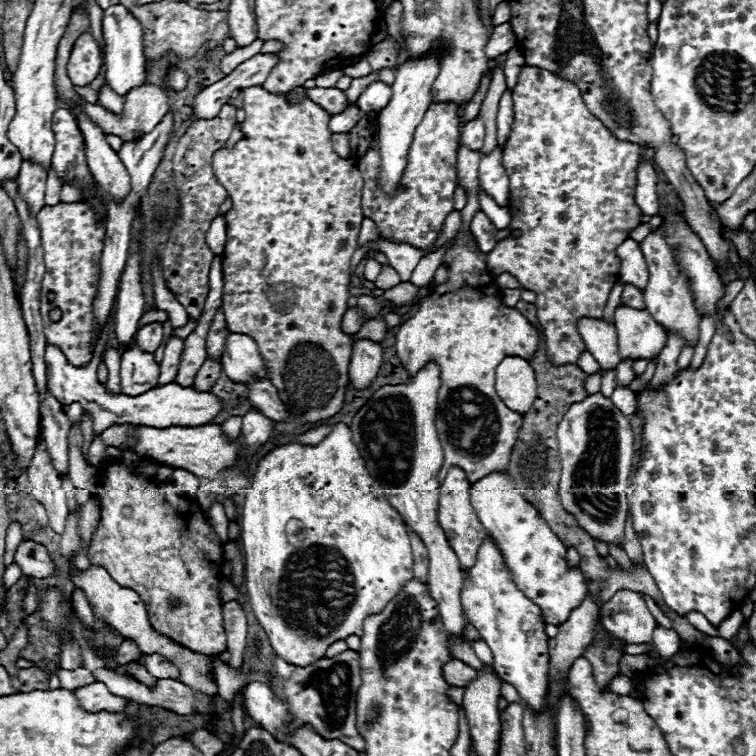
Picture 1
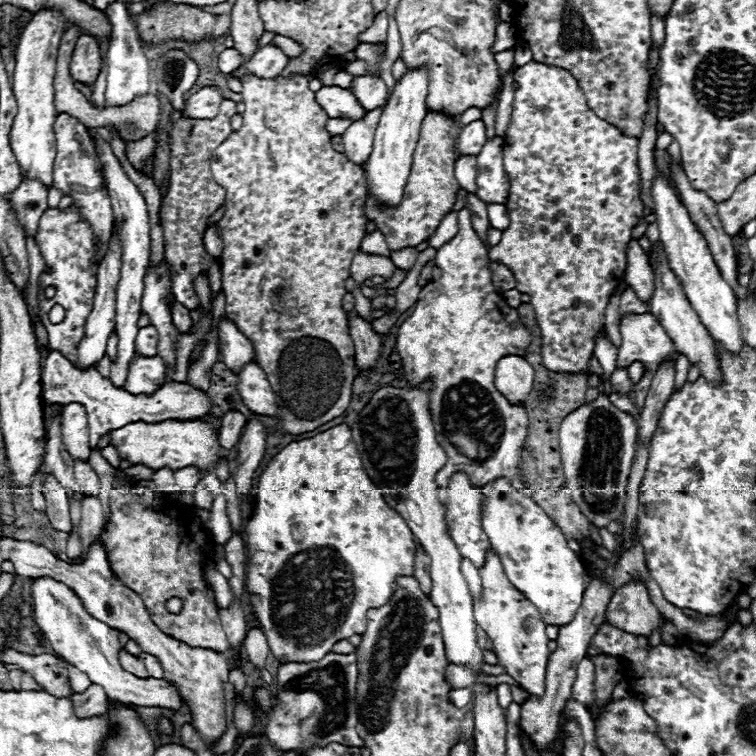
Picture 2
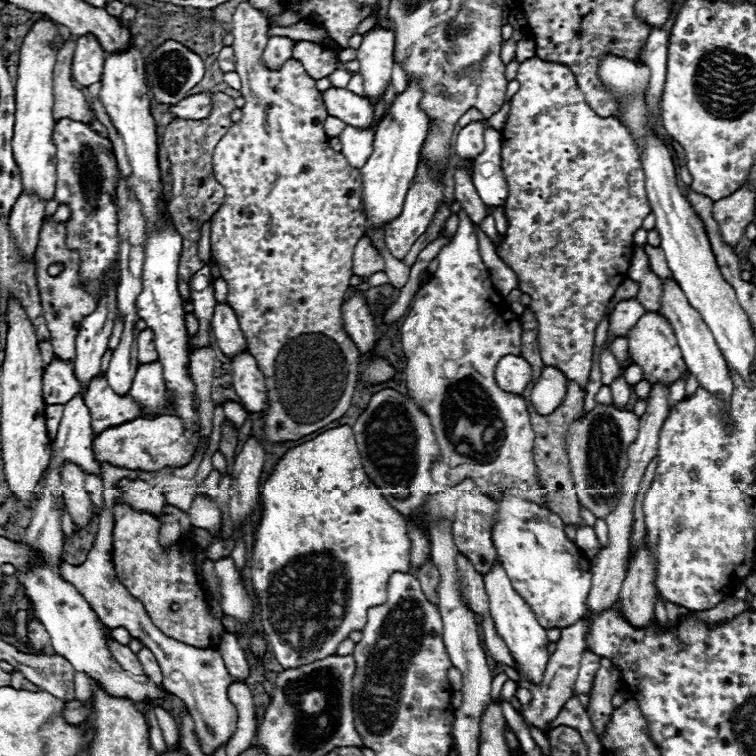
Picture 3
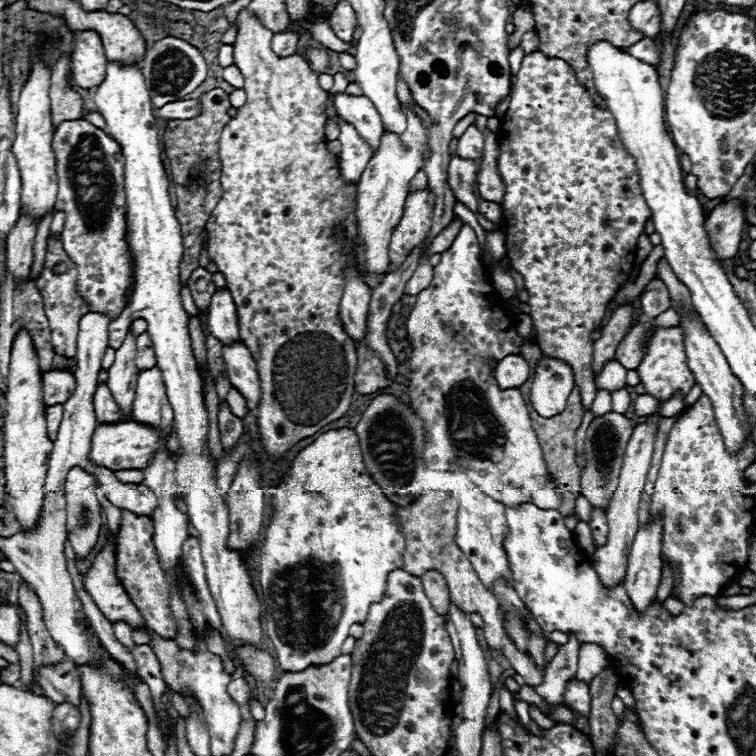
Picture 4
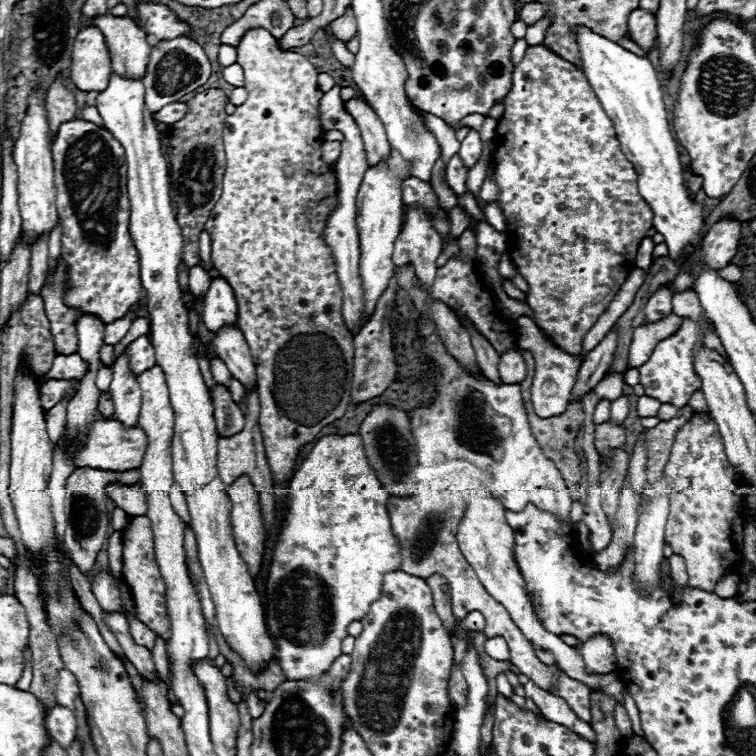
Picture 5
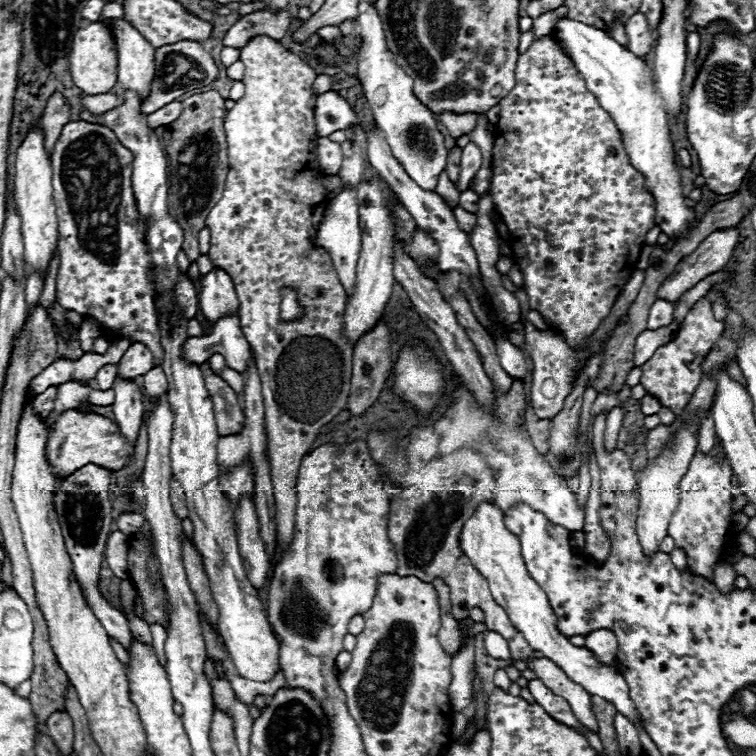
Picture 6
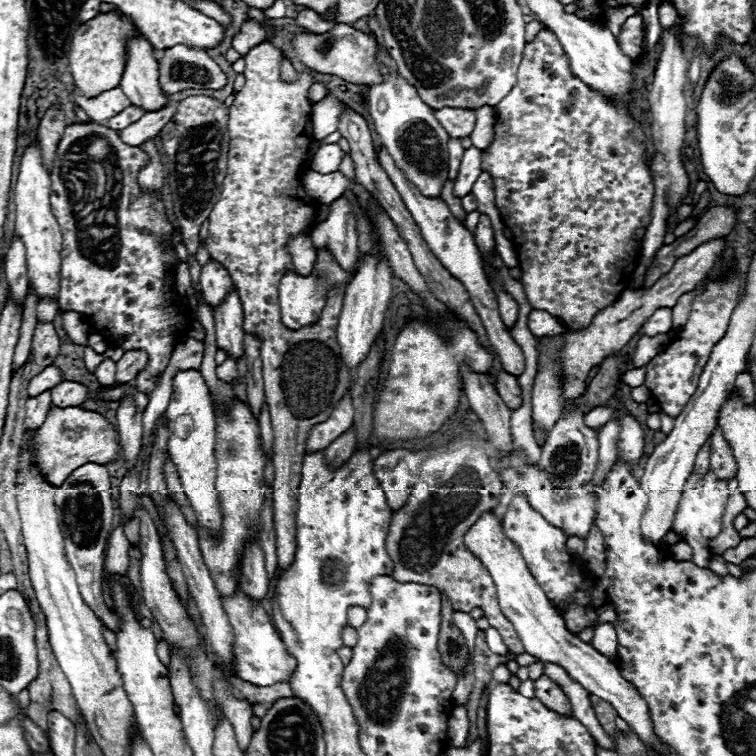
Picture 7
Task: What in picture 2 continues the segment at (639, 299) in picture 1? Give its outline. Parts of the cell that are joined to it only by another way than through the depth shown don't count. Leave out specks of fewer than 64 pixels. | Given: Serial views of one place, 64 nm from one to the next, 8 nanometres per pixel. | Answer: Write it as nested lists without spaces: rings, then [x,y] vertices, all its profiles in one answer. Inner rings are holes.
[[[628,288],[622,296],[620,296],[620,308],[618,308],[618,318],[622,318],[624,314],[644,314],[650,308],[638,300],[636,292],[632,288]]]

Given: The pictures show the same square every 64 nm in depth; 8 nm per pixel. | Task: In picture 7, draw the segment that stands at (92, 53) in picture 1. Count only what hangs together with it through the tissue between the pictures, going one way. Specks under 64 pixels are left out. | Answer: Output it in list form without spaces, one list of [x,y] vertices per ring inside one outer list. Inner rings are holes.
[[[118,10],[114,12],[100,12],[96,18],[84,22],[76,28],[70,42],[70,72],[74,78],[76,88],[86,98],[96,98],[98,94],[112,90],[120,84],[124,68],[126,68],[126,44],[130,38],[142,36],[136,24],[128,18],[124,20]]]

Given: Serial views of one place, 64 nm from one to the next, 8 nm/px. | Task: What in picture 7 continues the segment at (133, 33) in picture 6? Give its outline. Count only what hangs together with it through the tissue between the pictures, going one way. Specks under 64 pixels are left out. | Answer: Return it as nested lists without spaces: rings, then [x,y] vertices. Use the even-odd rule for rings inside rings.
[[[136,38],[128,42],[128,62],[120,80],[120,88],[134,106],[146,112],[162,110],[170,104],[168,96],[160,88],[158,60],[154,58],[148,40]]]

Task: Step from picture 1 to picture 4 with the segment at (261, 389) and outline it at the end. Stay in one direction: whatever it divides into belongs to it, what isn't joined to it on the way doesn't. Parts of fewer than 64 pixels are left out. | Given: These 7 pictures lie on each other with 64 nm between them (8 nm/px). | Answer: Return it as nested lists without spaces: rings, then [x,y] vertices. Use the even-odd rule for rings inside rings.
[[[236,340],[222,346],[222,358],[226,362],[226,370],[230,372],[232,386],[236,386],[246,398],[248,410],[254,410],[260,404],[260,378],[250,350],[242,340]]]

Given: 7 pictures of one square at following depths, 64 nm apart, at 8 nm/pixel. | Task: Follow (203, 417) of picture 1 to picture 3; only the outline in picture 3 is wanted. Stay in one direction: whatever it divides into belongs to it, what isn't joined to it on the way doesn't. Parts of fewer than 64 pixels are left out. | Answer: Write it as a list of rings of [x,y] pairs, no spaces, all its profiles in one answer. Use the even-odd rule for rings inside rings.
[[[52,360],[44,368],[44,402],[64,404],[80,392],[80,382],[72,370],[72,364],[64,360]],[[98,376],[90,382],[90,388],[84,400],[92,414],[94,436],[98,436],[102,430],[110,426],[118,426],[118,424],[136,420],[140,416],[136,402],[130,396],[120,398],[118,394],[114,394],[114,390],[108,386],[104,376]]]

